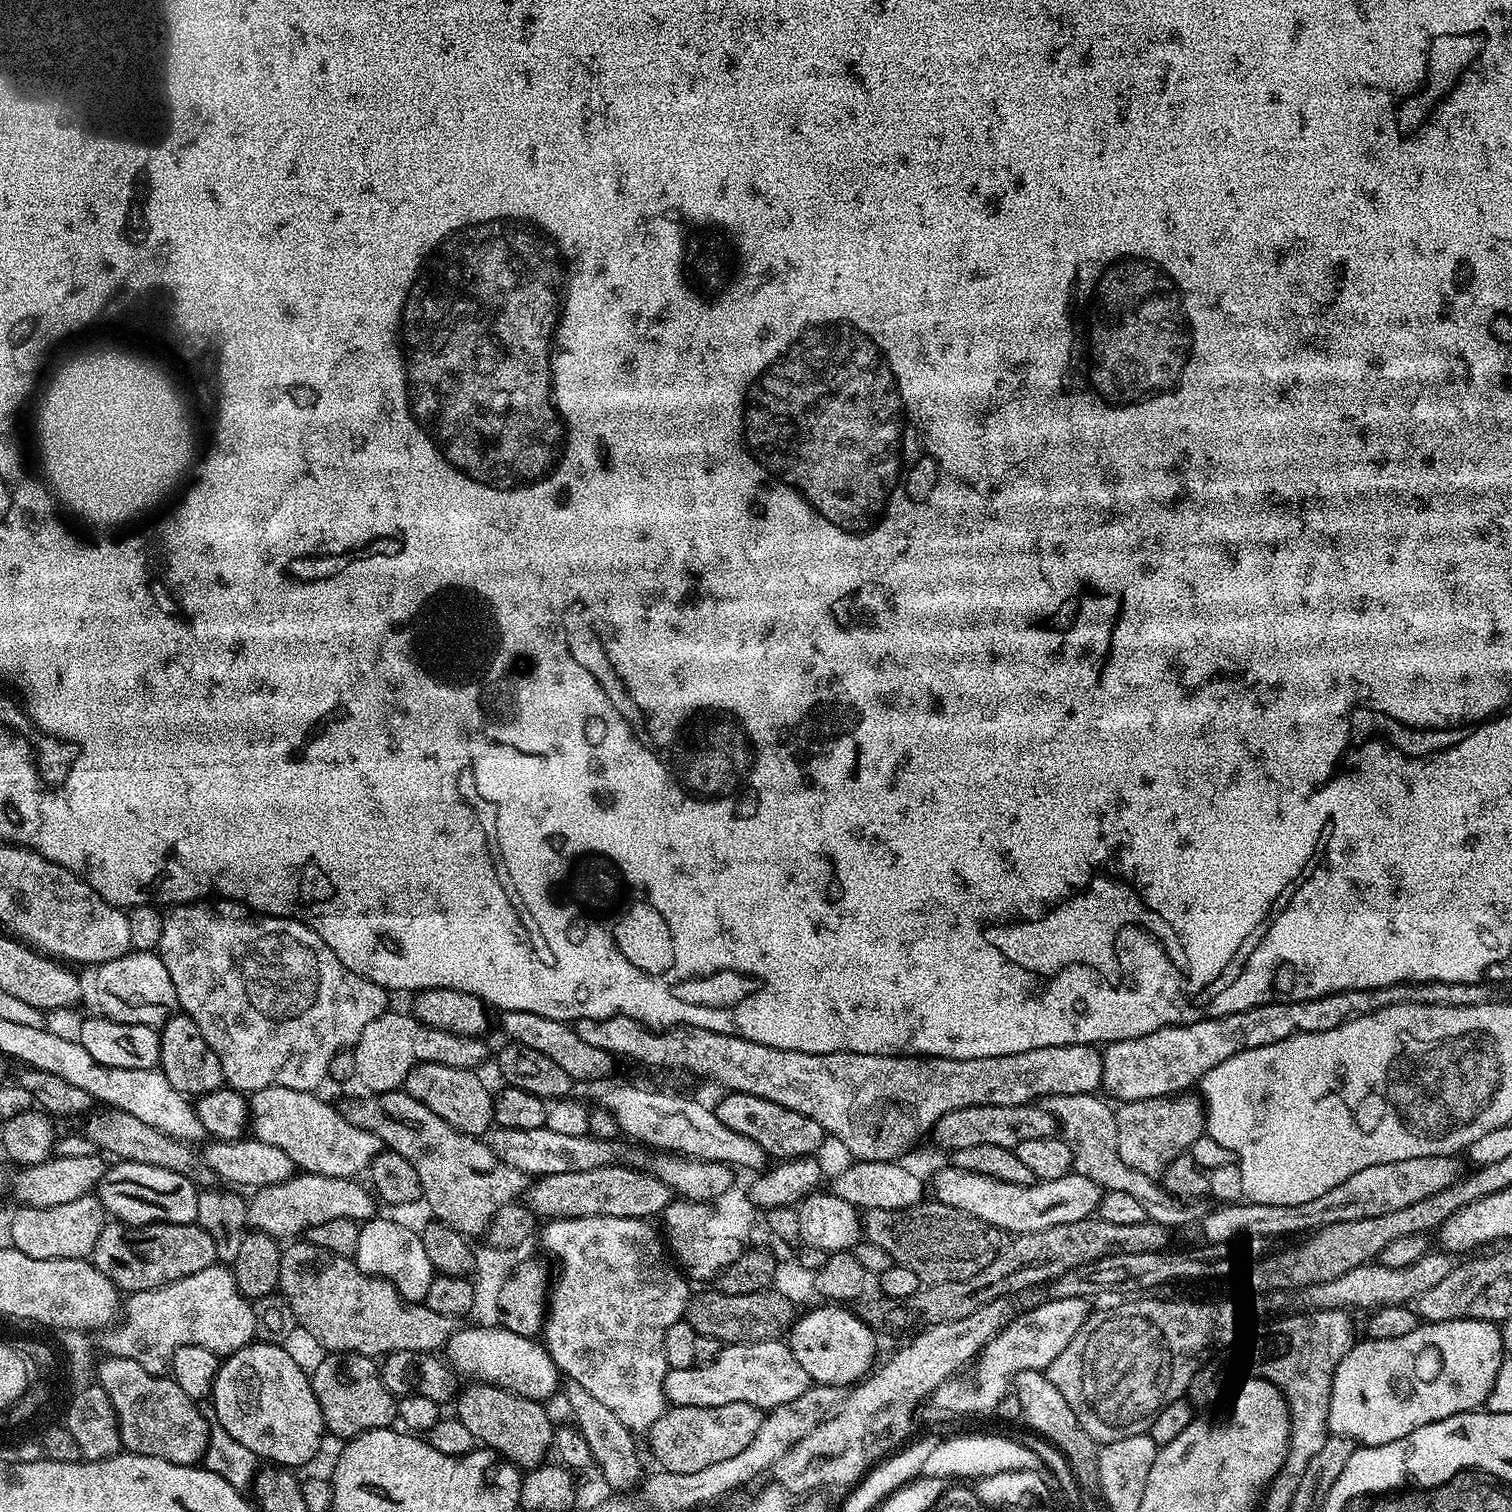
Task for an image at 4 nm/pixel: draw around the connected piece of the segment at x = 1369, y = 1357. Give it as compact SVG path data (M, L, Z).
M1486 1320L1424 1322L1405 1337L1357 1341L1335 1368L1328 1415L1329 1431L1365 1447L1386 1445L1430 1422L1477 1411L1487 1405L1494 1378L1498 1378L1498 1370L1505 1359L1500 1329Z

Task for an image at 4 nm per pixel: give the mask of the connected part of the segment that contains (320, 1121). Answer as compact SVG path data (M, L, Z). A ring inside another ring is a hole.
M266 1086L251 1093L248 1100L251 1135L262 1142L270 1142L270 1146L278 1146L278 1150L282 1150L300 1172L313 1172L323 1176L359 1177L359 1172L363 1173L372 1160L385 1151L383 1141L374 1134L359 1129L358 1126L352 1126L336 1108L332 1109L326 1101L319 1100L318 1097L316 1092L286 1090L286 1086Z

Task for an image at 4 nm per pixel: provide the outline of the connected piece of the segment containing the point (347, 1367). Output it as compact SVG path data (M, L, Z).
M328 1352L316 1364L316 1369L311 1369L310 1379L314 1398L318 1398L318 1406L322 1410L325 1429L336 1436L341 1436L341 1441L347 1442L352 1437L369 1432L375 1428L391 1428L397 1423L396 1406L397 1397L392 1395L380 1377L377 1361L370 1356L363 1356L357 1352Z

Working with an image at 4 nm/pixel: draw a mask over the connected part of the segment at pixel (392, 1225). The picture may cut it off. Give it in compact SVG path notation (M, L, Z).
M373 1218L360 1224L358 1250L354 1257L358 1270L389 1280L403 1300L422 1302L426 1298L426 1290L430 1290L434 1269L430 1258L426 1258L426 1246L422 1246L420 1232L396 1220L380 1219Z

